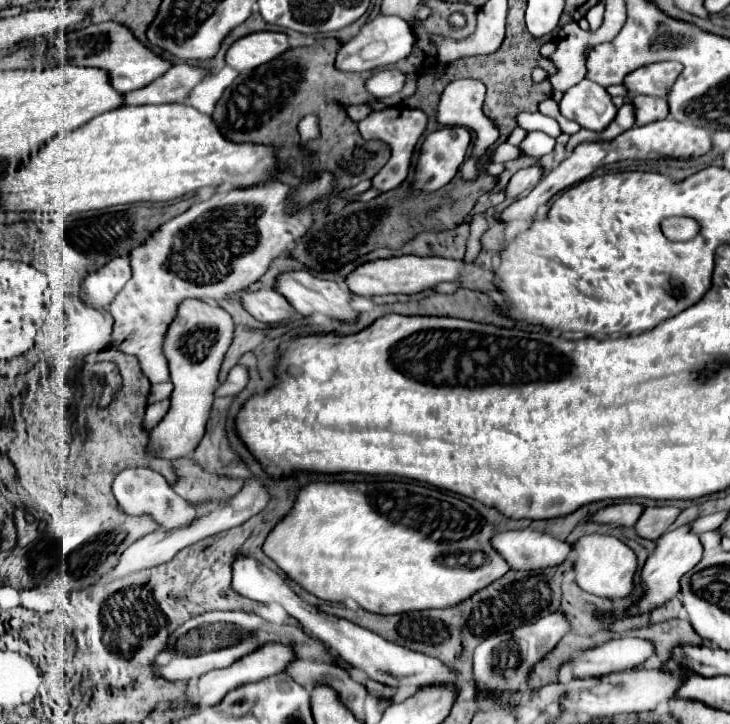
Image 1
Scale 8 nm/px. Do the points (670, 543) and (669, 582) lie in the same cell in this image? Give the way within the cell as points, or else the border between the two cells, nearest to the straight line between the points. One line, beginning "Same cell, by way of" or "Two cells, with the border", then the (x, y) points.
Same cell, by way of (659, 560)

